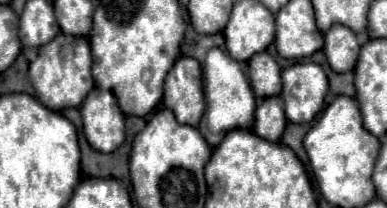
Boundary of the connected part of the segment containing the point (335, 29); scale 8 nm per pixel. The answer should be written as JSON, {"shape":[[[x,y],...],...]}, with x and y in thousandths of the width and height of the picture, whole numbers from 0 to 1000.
{"shape":[[[858,120],[848,159],[837,159],[837,255],[848,284],[848,313],[868,351],[910,341],[925,284],[930,207],[920,159],[889,120]]]}

